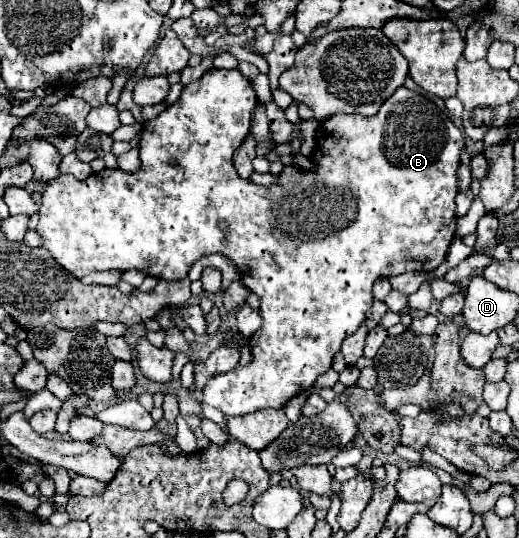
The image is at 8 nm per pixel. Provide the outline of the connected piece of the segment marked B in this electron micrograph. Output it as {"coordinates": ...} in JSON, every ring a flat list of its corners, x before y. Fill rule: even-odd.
{"coordinates":[[212,68,208,70,202,78,196,82,184,86,180,98,168,106,164,112,160,112,156,118,148,120,142,128,140,136,140,170,138,172,122,172,118,168,114,170,100,170,94,172,90,178,76,180,70,174,62,174,56,180,50,180,44,196,42,196,42,208,40,208,40,222,38,222,38,232,44,238,44,248,50,250,54,260,64,266,68,272,72,272,76,278,84,278,90,272,102,272,108,268,114,270,132,270,138,268,150,276,158,276,164,280,180,280,186,278,190,266,200,260,202,256,208,254,224,254,232,258,240,270,240,280,244,286,260,296,260,316,262,316,262,326,250,336,248,346,252,352,252,360,246,366,236,366,230,372,218,374,216,378,210,378,204,386,204,404,210,404,218,408,224,416,244,416,252,414,256,410,264,408,284,408,290,398,294,398,300,392,308,392,316,378,330,370,334,354,340,350,342,340,350,334,354,334,366,320,366,314,374,302,372,298,372,284,380,276,396,276,402,272,430,272,436,270,450,248,450,242,456,232,456,212,454,212,454,198,458,194,458,180,456,180,456,170,460,166,460,152,464,150,464,136,462,132,452,124,452,120,424,94,412,92,408,88,398,88,378,110,374,116,362,116,362,114,336,114,334,118,328,118,322,124,322,130,318,128,316,132,316,152,314,152,314,170,298,170,294,166,284,166,278,182,282,182,282,188,262,188,256,186,248,180,242,180,232,164,232,154,238,150,238,146,244,142,244,138,250,132,252,126,252,112,258,104,256,90,250,80,246,80,238,70,224,70,224,68],[280,208,284,208,284,218,280,218],[218,220,228,220,228,232,222,232,218,228],[296,224,302,224,302,230,296,228]]}

